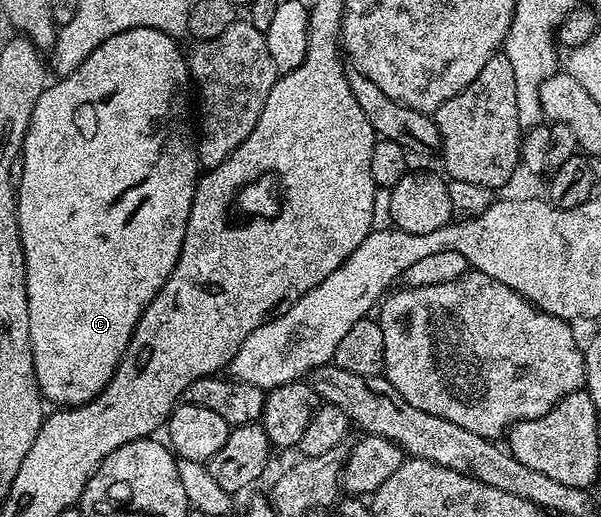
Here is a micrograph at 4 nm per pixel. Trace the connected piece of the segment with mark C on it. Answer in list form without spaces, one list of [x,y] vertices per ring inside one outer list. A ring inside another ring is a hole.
[[[131,28],[125,32],[114,34],[110,38],[106,38],[106,42],[102,42],[102,46],[98,46],[98,50],[94,50],[90,54],[90,58],[86,58],[86,62],[82,62],[82,66],[78,66],[78,70],[74,70],[69,76],[59,77],[55,82],[49,83],[44,89],[42,98],[38,98],[38,106],[34,106],[34,114],[30,118],[30,126],[26,130],[26,138],[24,139],[24,147],[22,149],[22,163],[18,168],[18,187],[16,189],[16,217],[18,218],[18,226],[20,227],[20,237],[22,238],[22,246],[24,247],[24,257],[26,258],[26,294],[30,302],[30,342],[34,346],[34,370],[38,378],[38,386],[43,394],[45,401],[56,403],[56,406],[65,408],[77,408],[79,404],[85,404],[94,399],[94,397],[104,389],[112,380],[113,374],[118,370],[120,360],[126,354],[126,346],[130,342],[130,338],[134,334],[134,330],[138,326],[138,318],[142,318],[142,314],[146,310],[146,306],[150,306],[150,302],[158,294],[158,290],[162,290],[162,286],[166,282],[166,278],[170,278],[170,274],[174,270],[174,266],[180,257],[182,250],[182,242],[186,234],[186,226],[190,218],[190,210],[192,209],[192,199],[196,193],[196,182],[198,179],[198,161],[196,159],[196,146],[194,136],[188,133],[188,92],[190,96],[190,73],[188,71],[188,61],[185,53],[180,53],[177,37],[168,36],[162,30],[154,30],[153,28]]]

